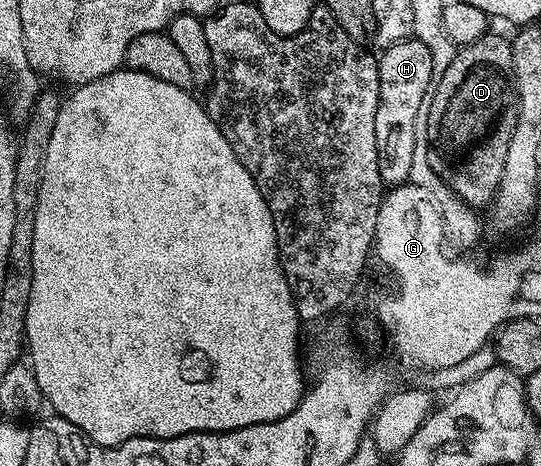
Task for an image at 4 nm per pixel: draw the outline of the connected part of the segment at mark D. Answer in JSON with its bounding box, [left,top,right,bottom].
[428,35,517,211]

